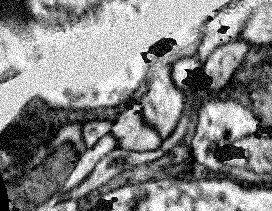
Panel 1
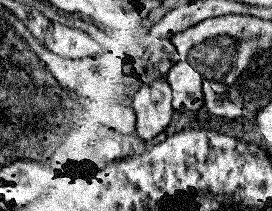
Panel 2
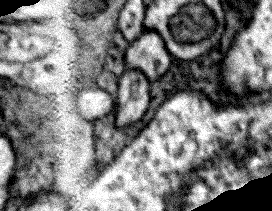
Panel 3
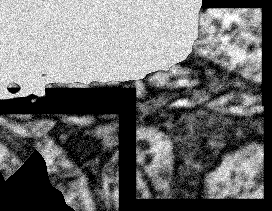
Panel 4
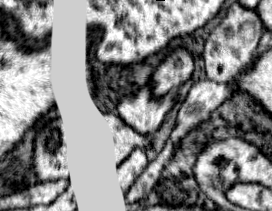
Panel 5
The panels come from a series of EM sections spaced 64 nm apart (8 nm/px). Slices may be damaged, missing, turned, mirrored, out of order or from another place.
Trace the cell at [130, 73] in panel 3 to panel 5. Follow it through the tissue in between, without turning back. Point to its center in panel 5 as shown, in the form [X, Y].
[178, 68]

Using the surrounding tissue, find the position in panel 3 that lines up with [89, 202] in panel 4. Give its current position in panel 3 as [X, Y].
[38, 11]

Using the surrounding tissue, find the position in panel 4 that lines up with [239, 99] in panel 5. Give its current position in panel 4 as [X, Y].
[207, 125]

